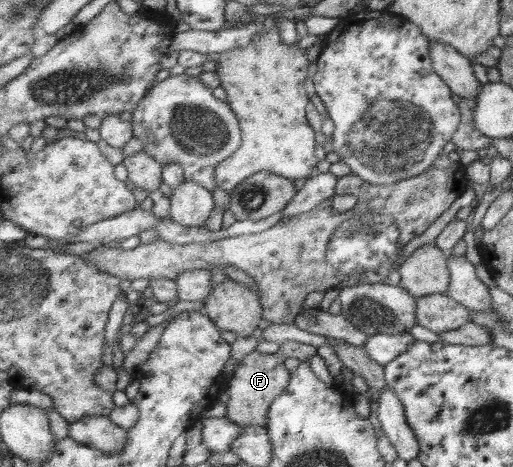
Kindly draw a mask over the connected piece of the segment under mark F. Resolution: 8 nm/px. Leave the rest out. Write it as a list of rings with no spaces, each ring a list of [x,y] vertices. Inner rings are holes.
[[[255,350],[247,355],[235,370],[235,375],[225,384],[225,389],[230,395],[225,416],[242,427],[266,427],[271,404],[287,391],[292,378],[292,374],[285,367],[285,357],[279,351],[274,354],[263,354]]]

